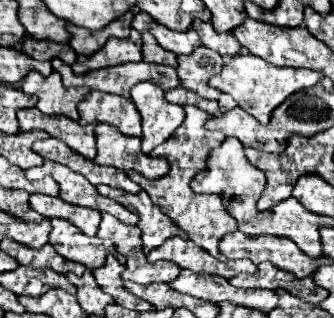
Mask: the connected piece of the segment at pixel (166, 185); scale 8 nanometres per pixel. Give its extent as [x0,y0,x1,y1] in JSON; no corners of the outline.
[128,106,238,260]

